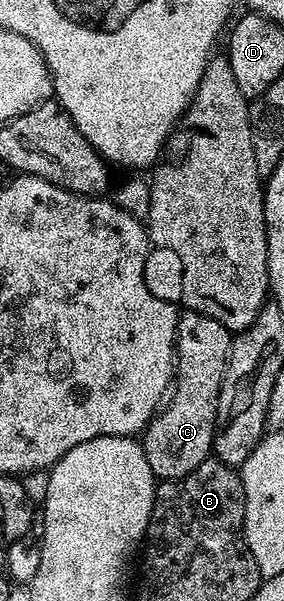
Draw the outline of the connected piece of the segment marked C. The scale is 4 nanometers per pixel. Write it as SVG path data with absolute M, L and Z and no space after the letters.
M184 309L181 312L176 328L174 384L171 386L166 404L157 412L142 434L146 463L150 463L150 471L160 481L180 481L186 475L190 475L194 467L209 460L212 453L212 440L216 434L218 395L228 366L228 352L232 346L232 339L233 334L222 323L218 323L218 319L210 319L210 315L202 315L193 309Z

